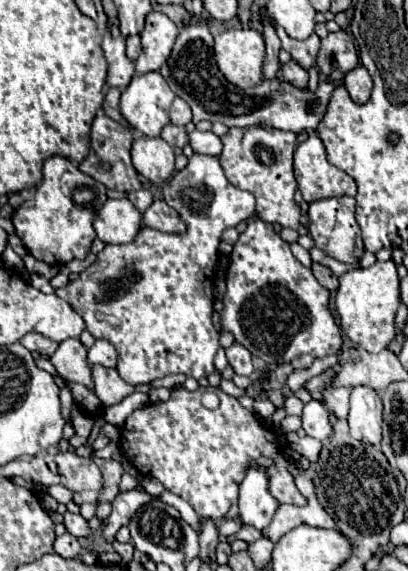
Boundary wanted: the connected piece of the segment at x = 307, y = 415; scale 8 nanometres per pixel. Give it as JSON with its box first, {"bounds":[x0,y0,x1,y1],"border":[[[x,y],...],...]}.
{"bounds":[301,400,331,440],"border":[[[309,400],[303,408],[301,414],[303,420],[303,428],[311,438],[317,440],[327,440],[331,436],[331,424],[329,424],[329,416],[327,410],[323,408],[323,404],[319,400]]]}

